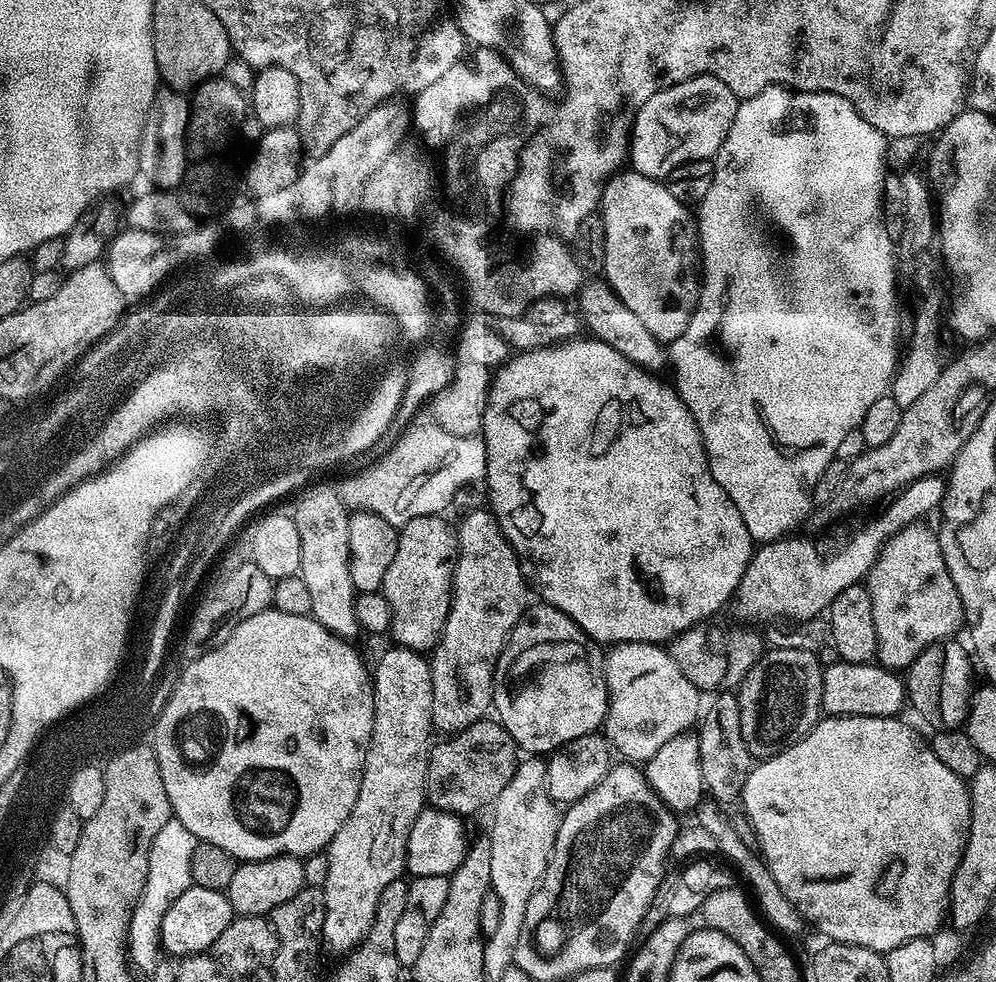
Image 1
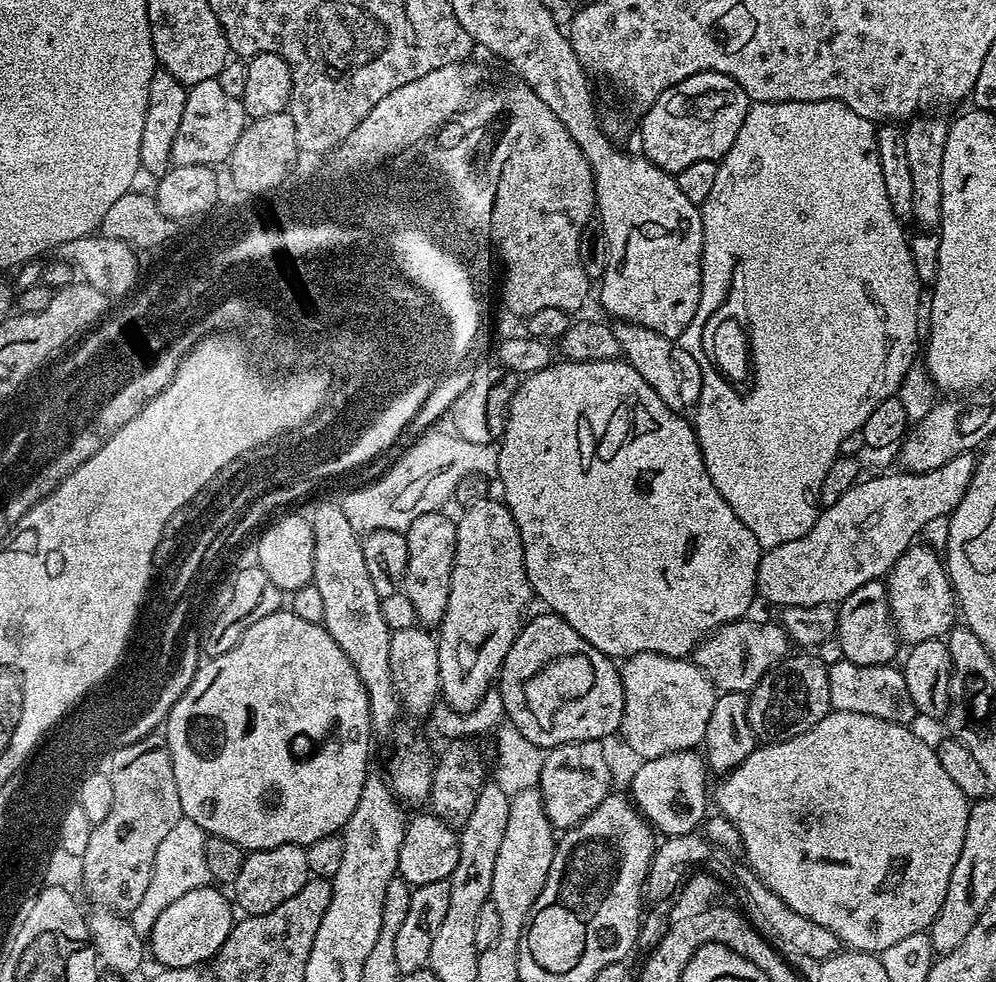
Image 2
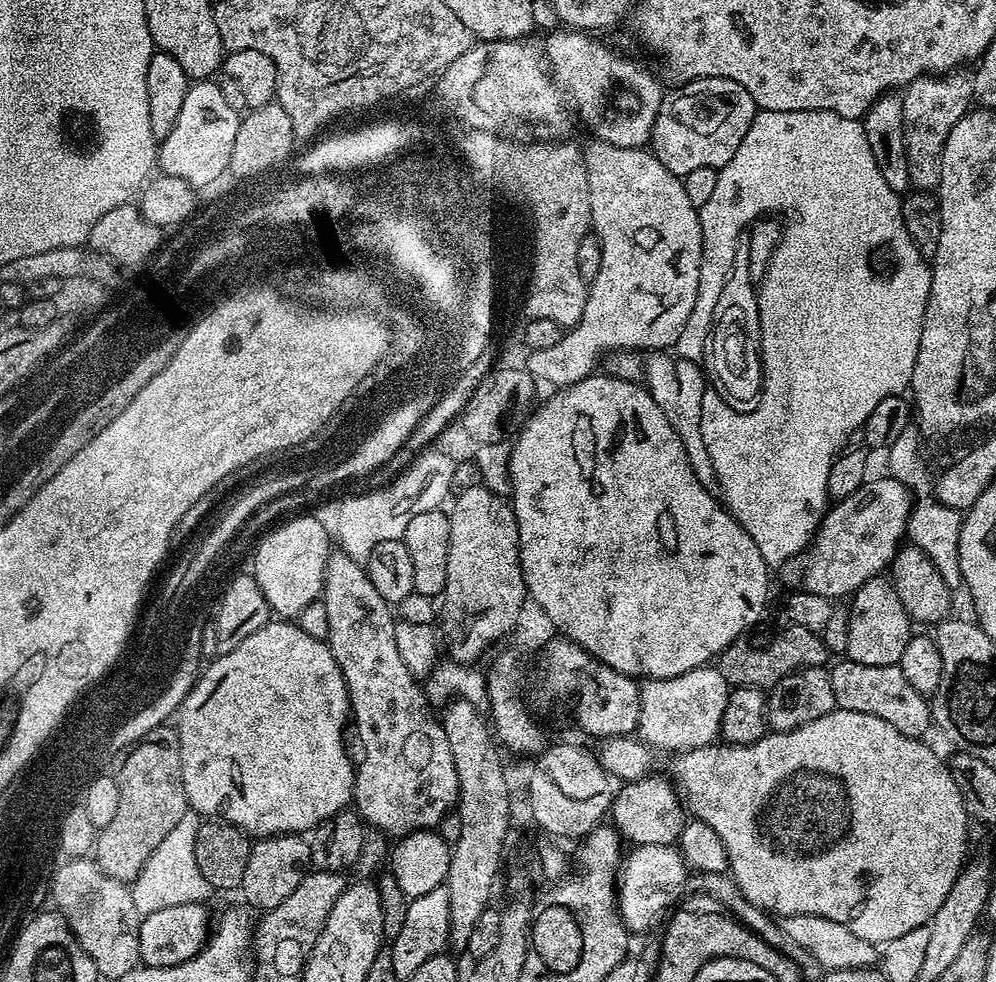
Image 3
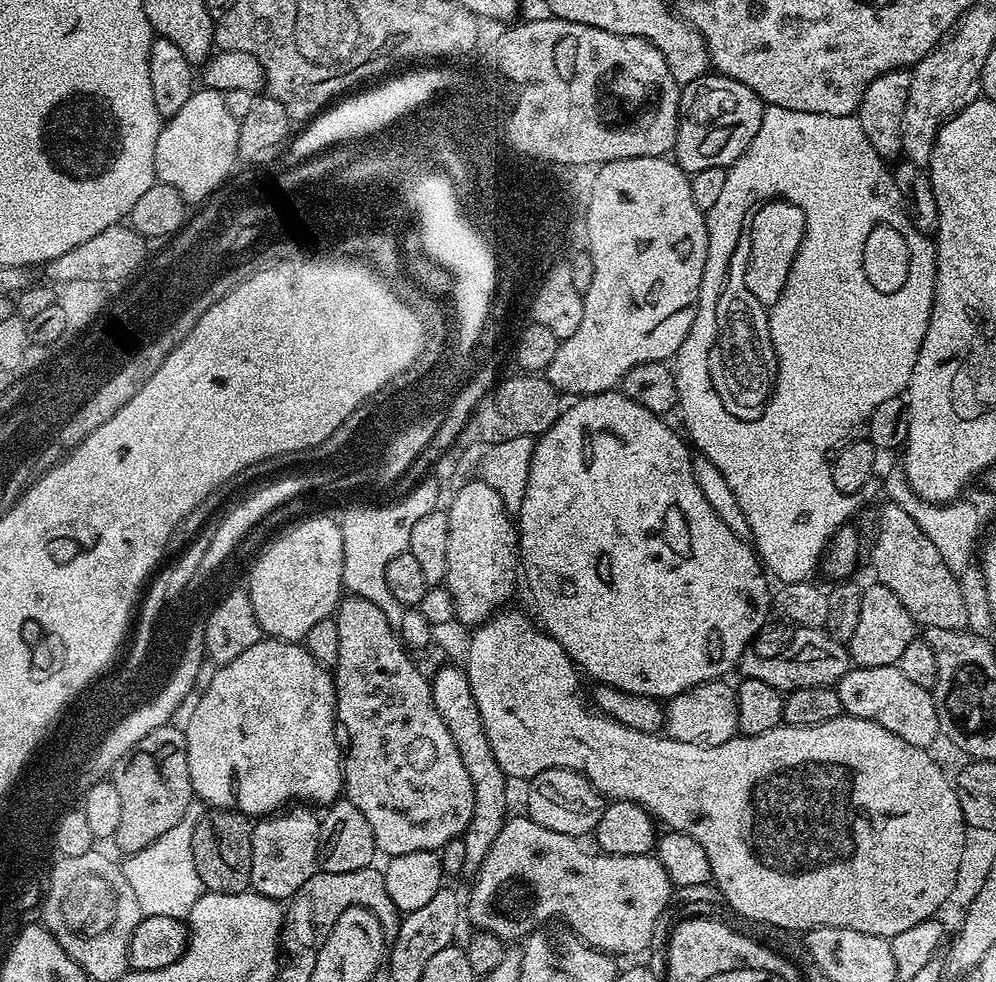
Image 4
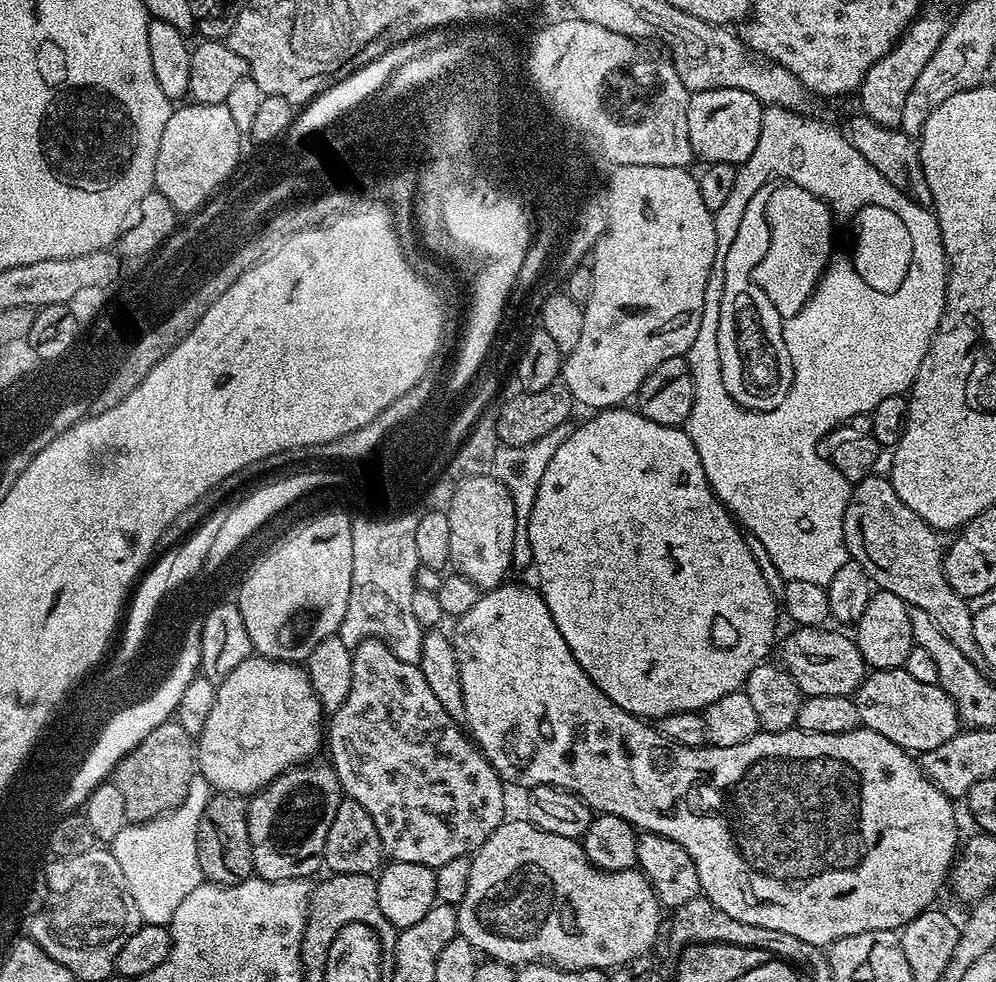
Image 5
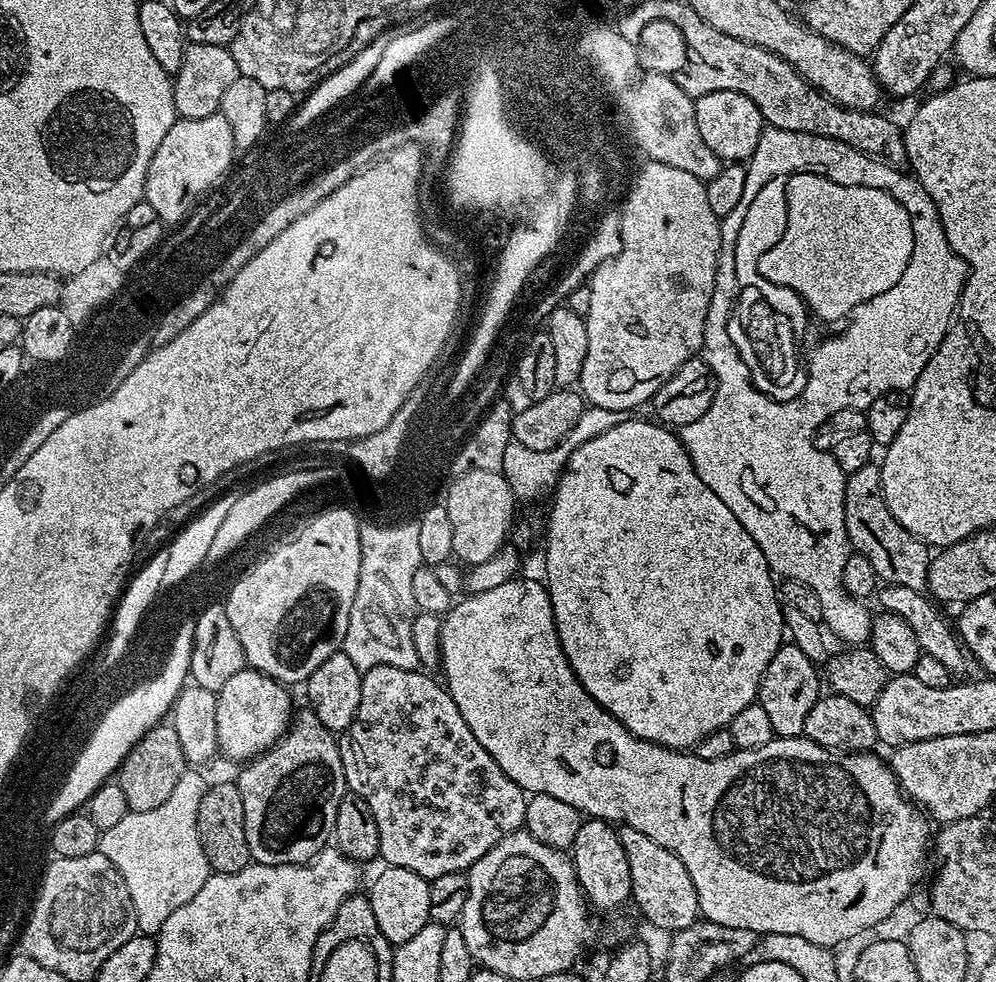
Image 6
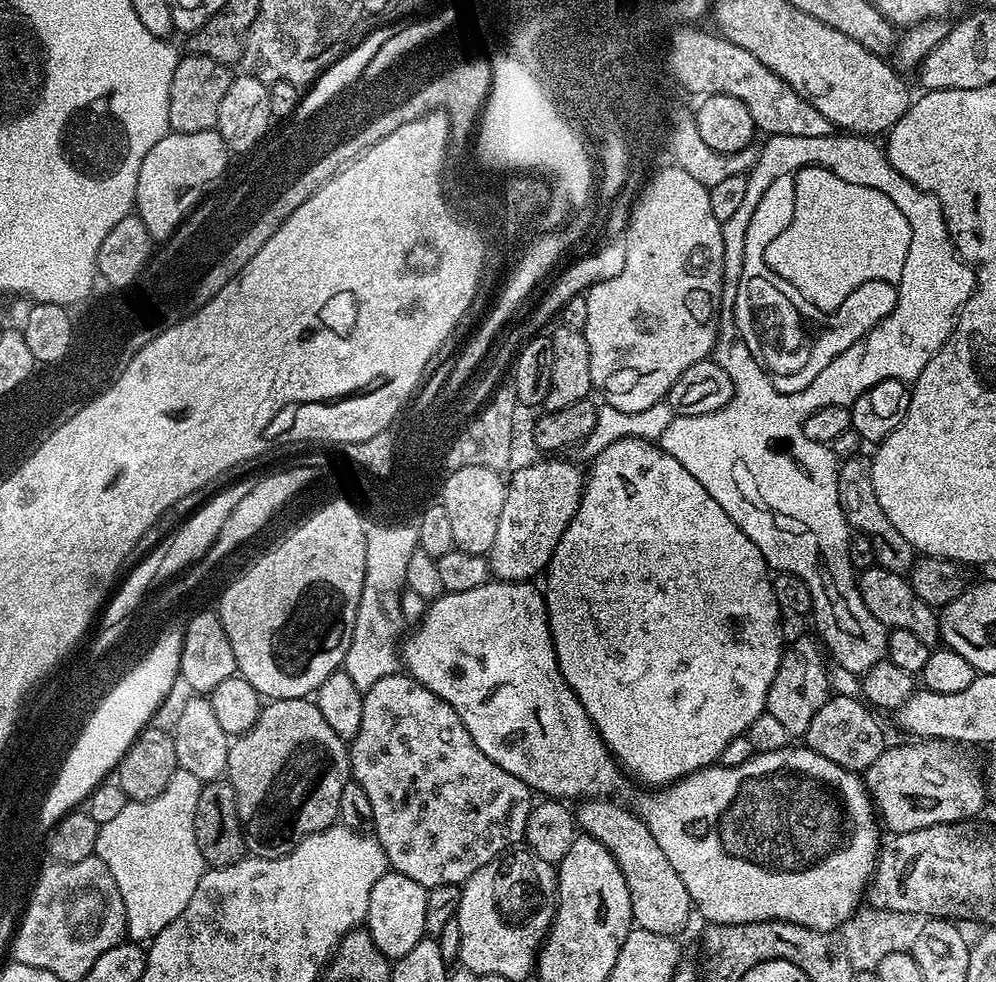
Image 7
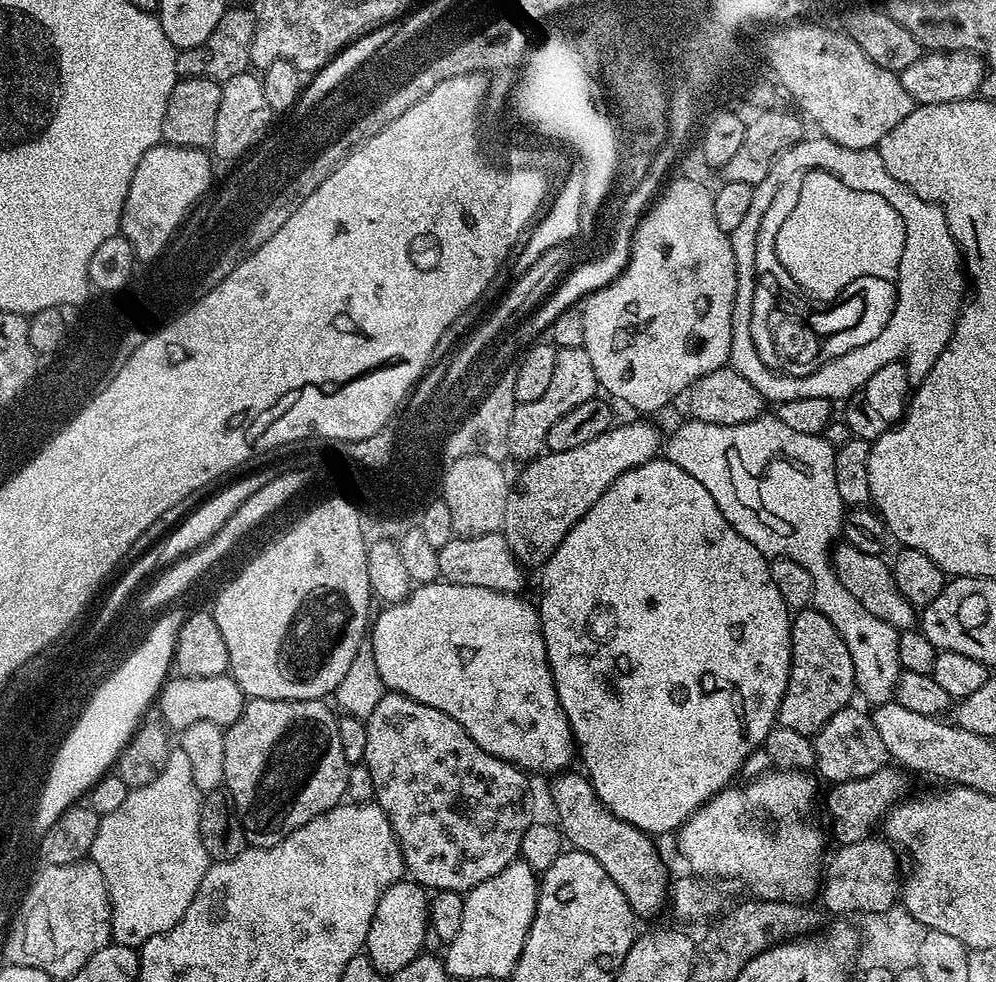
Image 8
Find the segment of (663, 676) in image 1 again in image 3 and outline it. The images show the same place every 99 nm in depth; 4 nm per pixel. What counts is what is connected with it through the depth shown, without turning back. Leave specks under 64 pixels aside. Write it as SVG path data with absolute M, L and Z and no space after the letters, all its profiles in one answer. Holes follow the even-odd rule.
M705 666L695 668L681 676L666 678L665 680L645 679L639 685L640 690L640 713L638 714L638 736L649 749L661 748L671 754L683 754L691 752L694 748L706 748L720 736L722 726L722 714L726 714L726 702L730 686L722 678L719 667Z

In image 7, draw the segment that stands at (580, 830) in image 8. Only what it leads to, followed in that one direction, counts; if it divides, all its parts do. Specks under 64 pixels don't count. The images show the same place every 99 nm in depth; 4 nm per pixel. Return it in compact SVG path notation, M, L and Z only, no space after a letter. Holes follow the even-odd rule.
M609 797L583 799L574 817L577 827L585 834L606 846L626 879L630 891L633 923L651 933L663 936L677 935L685 928L693 913L692 899L683 885L682 878L675 873L674 866L662 854L649 827L628 807L610 801Z

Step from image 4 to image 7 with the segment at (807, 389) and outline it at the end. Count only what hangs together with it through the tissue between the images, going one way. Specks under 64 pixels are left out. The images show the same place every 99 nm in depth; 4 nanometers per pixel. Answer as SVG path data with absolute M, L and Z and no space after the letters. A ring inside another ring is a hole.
M833 134L818 138L798 138L797 136L768 136L764 149L759 149L756 164L750 170L746 198L742 206L722 226L724 230L724 289L720 299L720 330L716 333L714 359L726 374L730 374L732 397L722 410L702 414L701 416L673 415L670 426L660 435L660 449L670 458L682 462L698 482L730 514L730 518L762 550L762 558L769 569L777 573L789 572L791 576L802 578L812 595L812 612L816 616L816 628L820 631L819 639L831 657L834 664L842 670L863 674L870 671L879 660L888 655L889 629L870 610L866 610L866 602L862 602L862 594L854 569L848 557L850 529L848 520L838 498L838 457L827 444L816 444L803 436L803 423L810 414L826 406L851 406L858 397L866 394L878 382L883 380L902 380L915 382L918 374L926 370L926 362L938 354L940 347L948 340L952 329L956 327L956 318L960 309L972 297L976 290L976 273L972 265L956 250L952 236L944 221L944 212L940 209L938 198L928 192L921 192L910 181L902 178L898 170L888 160L887 151L875 143L875 139L859 134ZM796 164L828 164L828 168L836 168L846 182L858 184L876 184L876 188L884 188L904 212L908 212L908 220L912 228L916 228L916 240L912 240L912 256L908 256L908 268L904 268L904 292L900 292L900 308L896 308L896 316L884 324L884 328L876 328L864 344L855 344L849 348L839 349L831 357L832 368L808 388L808 392L800 392L800 396L776 396L772 388L768 388L768 380L760 376L760 368L752 364L752 356L748 356L748 348L740 344L740 336L732 332L732 296L736 296L736 268L740 268L740 248L744 248L744 224L748 224L748 216L752 216L752 204L760 200L760 188L768 184L768 180L776 180L780 172L788 172L788 168L796 168Z

